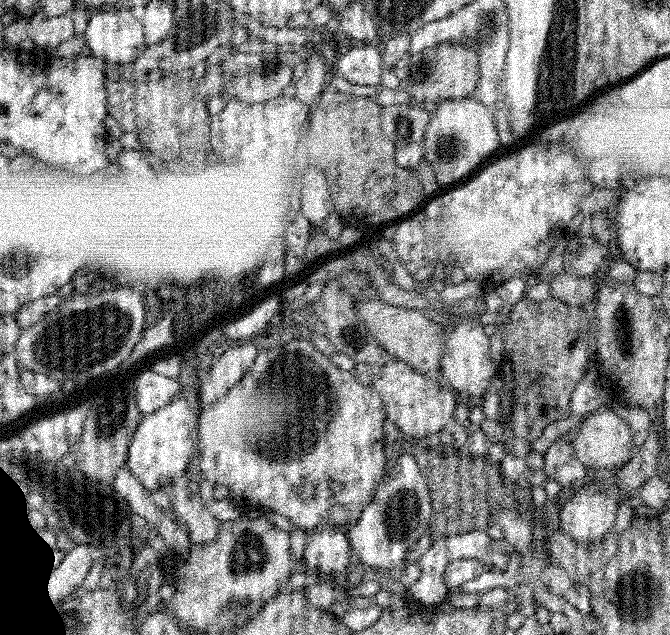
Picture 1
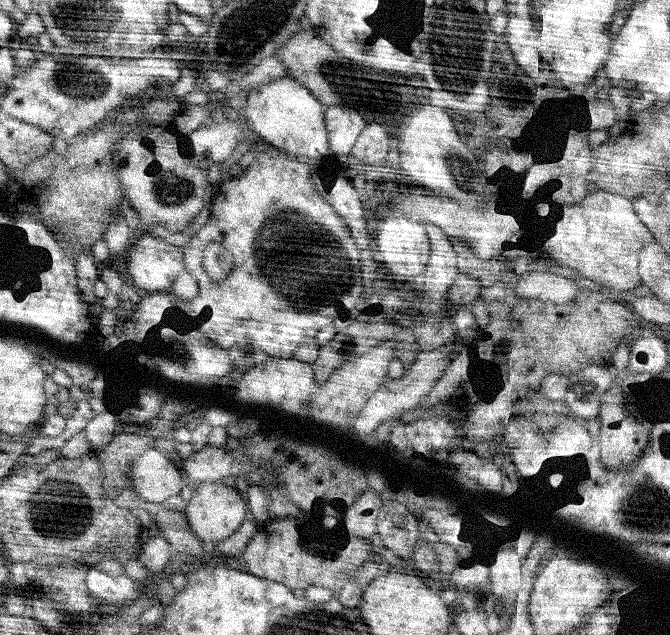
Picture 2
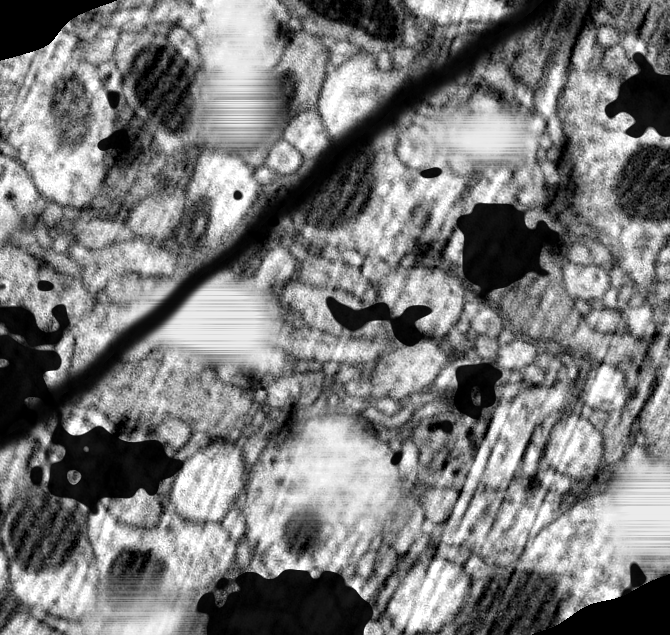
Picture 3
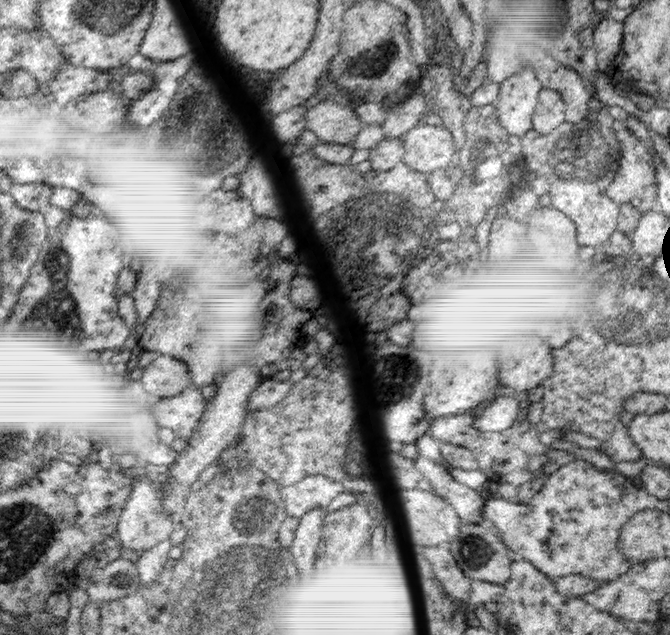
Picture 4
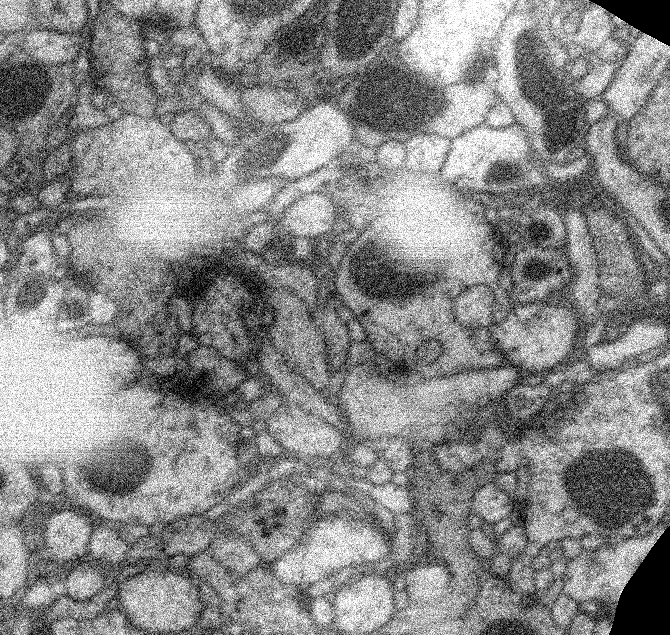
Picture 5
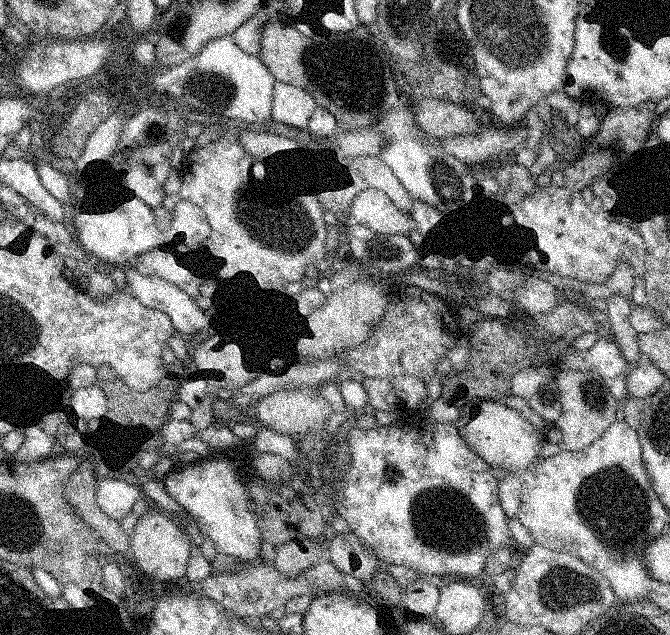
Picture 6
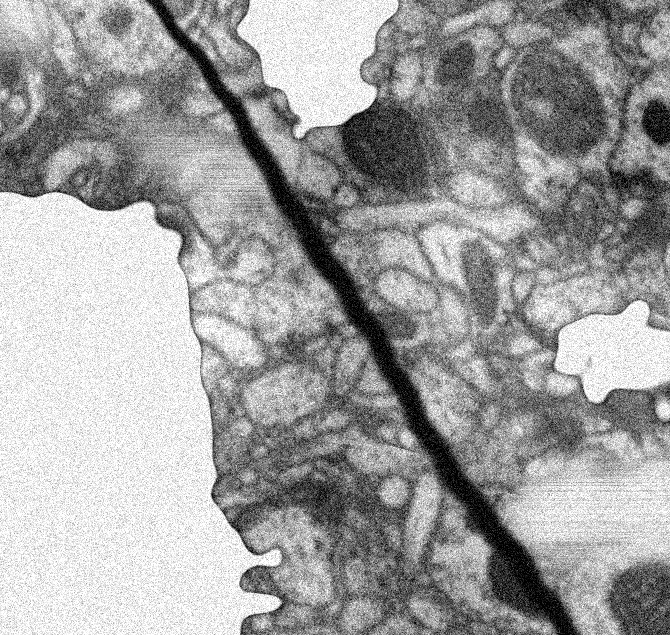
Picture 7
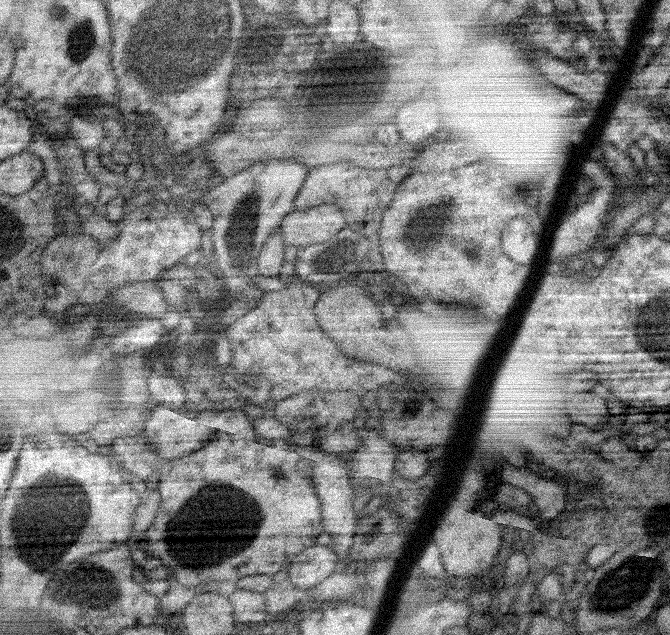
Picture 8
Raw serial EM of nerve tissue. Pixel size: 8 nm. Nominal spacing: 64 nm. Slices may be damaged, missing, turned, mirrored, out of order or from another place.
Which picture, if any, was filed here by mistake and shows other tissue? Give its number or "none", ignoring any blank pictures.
4

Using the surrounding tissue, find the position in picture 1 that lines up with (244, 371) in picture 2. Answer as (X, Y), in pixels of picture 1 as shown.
(403, 435)

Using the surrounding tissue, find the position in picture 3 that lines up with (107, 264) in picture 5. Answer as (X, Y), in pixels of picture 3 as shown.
(138, 394)

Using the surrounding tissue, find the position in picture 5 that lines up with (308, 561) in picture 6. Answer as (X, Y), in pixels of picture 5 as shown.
(222, 560)

